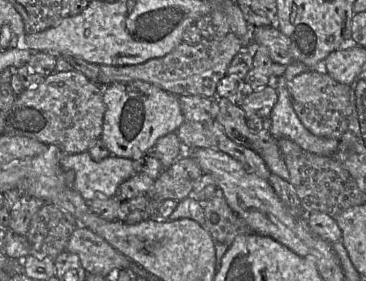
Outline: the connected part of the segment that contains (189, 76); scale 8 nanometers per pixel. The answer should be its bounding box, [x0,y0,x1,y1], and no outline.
[99,31,246,97]

